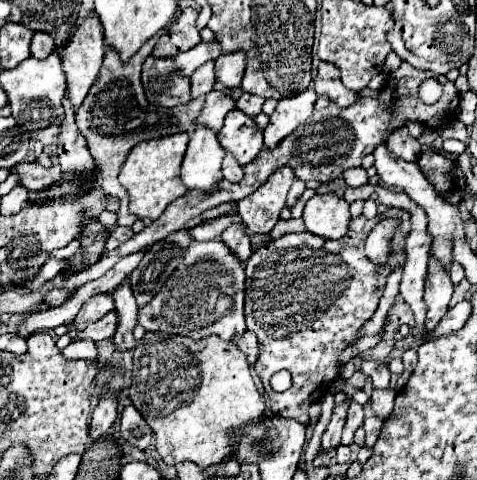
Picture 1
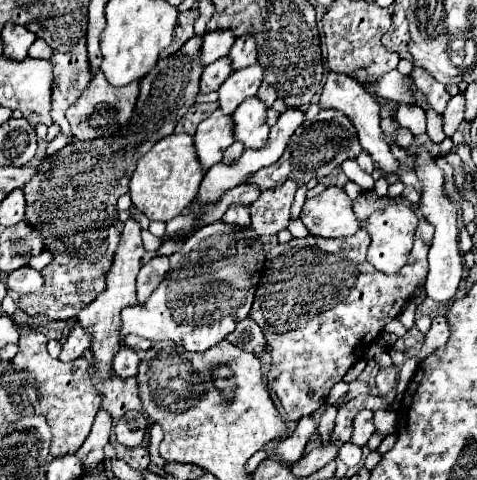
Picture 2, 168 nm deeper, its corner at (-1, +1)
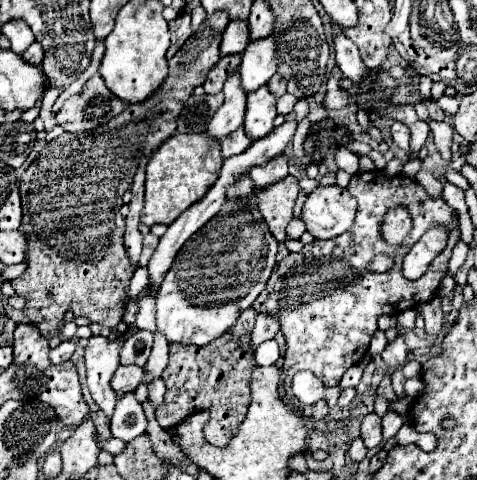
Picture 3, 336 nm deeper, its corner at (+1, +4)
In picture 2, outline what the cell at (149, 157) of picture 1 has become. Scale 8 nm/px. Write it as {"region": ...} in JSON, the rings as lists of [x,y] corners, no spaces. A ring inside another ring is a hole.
{"region":[[[188,133],[168,135],[160,139],[148,153],[138,159],[136,171],[130,179],[130,197],[134,207],[138,207],[152,221],[170,221],[182,213],[182,209],[196,199],[204,169],[198,165],[194,153],[194,139]]]}

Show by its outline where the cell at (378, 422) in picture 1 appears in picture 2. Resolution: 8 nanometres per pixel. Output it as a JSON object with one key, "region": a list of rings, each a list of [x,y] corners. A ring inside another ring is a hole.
{"region":[[[380,409],[380,411],[374,411],[374,425],[376,425],[376,433],[380,435],[390,435],[394,433],[394,427],[396,427],[396,411],[392,409]]]}

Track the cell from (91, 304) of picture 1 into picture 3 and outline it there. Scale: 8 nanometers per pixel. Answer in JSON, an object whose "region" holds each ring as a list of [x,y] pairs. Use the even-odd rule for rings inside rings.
{"region":[[[62,342],[58,348],[50,350],[48,358],[50,358],[50,362],[52,362],[52,364],[64,364],[64,362],[68,362],[68,360],[72,358],[74,348],[76,348],[76,344],[74,344],[74,342]]]}

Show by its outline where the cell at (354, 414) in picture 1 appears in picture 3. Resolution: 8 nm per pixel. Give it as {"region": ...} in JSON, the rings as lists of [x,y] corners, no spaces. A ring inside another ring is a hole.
{"region":[[[368,414],[360,428],[360,438],[364,440],[366,448],[376,448],[382,442],[382,418],[378,414]]]}

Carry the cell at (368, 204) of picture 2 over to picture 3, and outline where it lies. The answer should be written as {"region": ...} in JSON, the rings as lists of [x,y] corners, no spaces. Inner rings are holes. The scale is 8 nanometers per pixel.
{"region":[[[382,170],[358,172],[352,176],[348,184],[348,192],[358,200],[358,214],[356,214],[354,228],[350,228],[348,232],[332,240],[314,240],[312,244],[306,244],[300,254],[290,254],[292,274],[274,272],[264,292],[254,302],[256,312],[278,314],[280,330],[284,332],[288,342],[286,360],[282,368],[284,380],[286,380],[284,382],[286,400],[298,406],[304,416],[308,416],[308,410],[310,410],[310,416],[312,412],[316,412],[316,416],[312,416],[316,420],[324,418],[324,416],[318,416],[318,412],[326,404],[304,406],[296,398],[290,398],[292,376],[300,370],[312,370],[322,380],[324,386],[328,388],[336,386],[344,376],[344,372],[350,366],[358,364],[366,354],[370,338],[378,330],[376,320],[380,314],[392,314],[392,308],[396,312],[404,312],[436,296],[436,288],[440,286],[440,276],[444,276],[444,272],[448,270],[452,248],[460,240],[460,232],[456,228],[456,218],[452,208],[448,208],[448,204],[442,198],[430,198],[416,180],[404,174],[386,176]],[[392,208],[406,208],[412,218],[412,232],[404,238],[404,244],[398,244],[396,248],[392,248],[390,244],[384,244],[380,236],[384,214]],[[438,224],[444,224],[452,230],[446,250],[430,264],[428,272],[422,278],[414,282],[402,278],[402,258],[428,228]],[[378,252],[388,252],[396,260],[394,266],[384,274],[374,274],[366,270],[366,264]],[[324,260],[332,264],[320,264]],[[336,260],[342,260],[342,262],[336,262]],[[312,264],[318,264],[318,266],[312,266]]]}

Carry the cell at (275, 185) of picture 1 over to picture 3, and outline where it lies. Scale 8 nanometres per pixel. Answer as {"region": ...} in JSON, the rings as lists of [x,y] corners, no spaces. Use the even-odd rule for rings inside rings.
{"region":[[[286,176],[284,180],[272,184],[270,188],[258,192],[258,208],[278,242],[286,238],[286,226],[292,220],[292,208],[298,198],[298,180],[294,176]]]}

